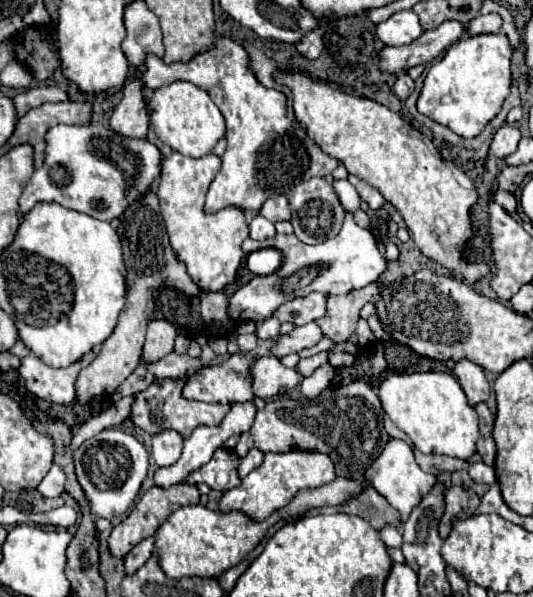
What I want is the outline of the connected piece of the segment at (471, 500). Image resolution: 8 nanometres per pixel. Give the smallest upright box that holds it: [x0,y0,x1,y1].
[440,485,480,539]

